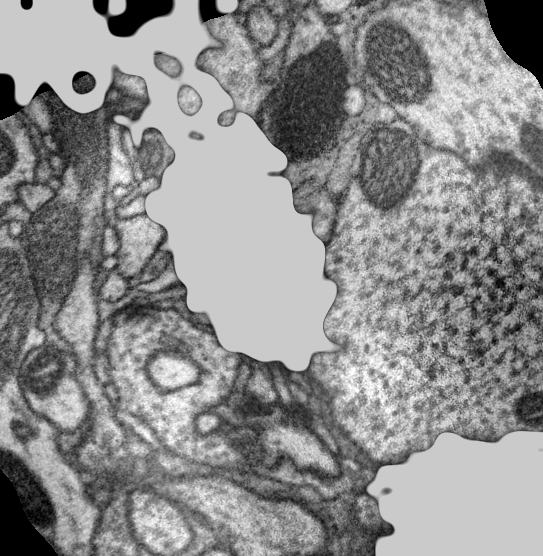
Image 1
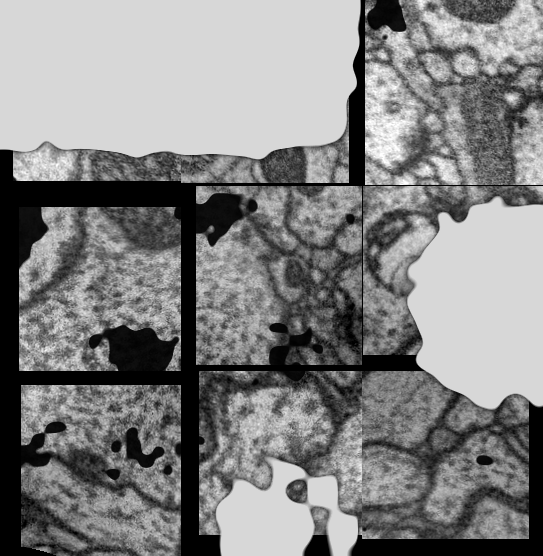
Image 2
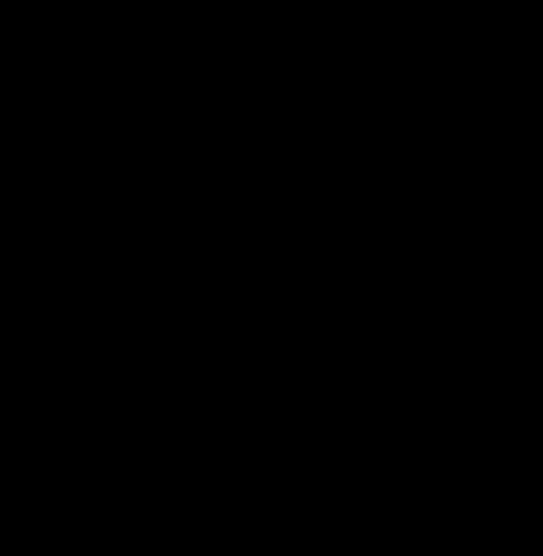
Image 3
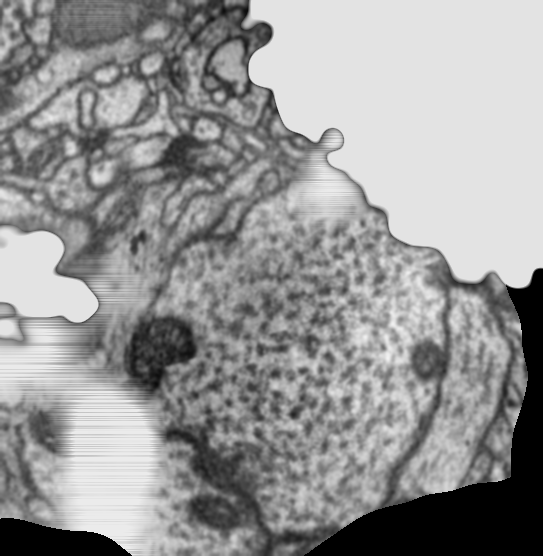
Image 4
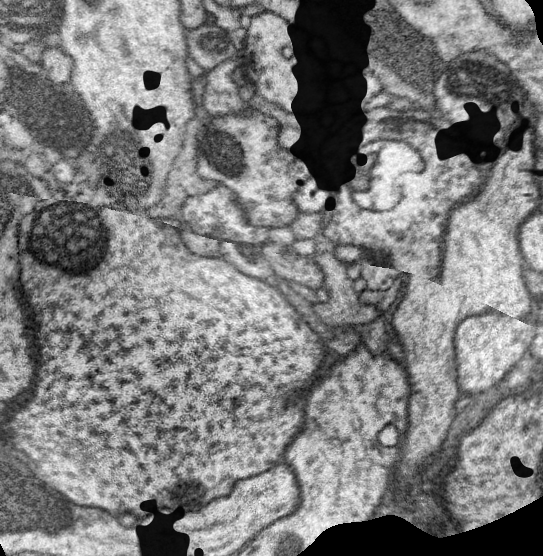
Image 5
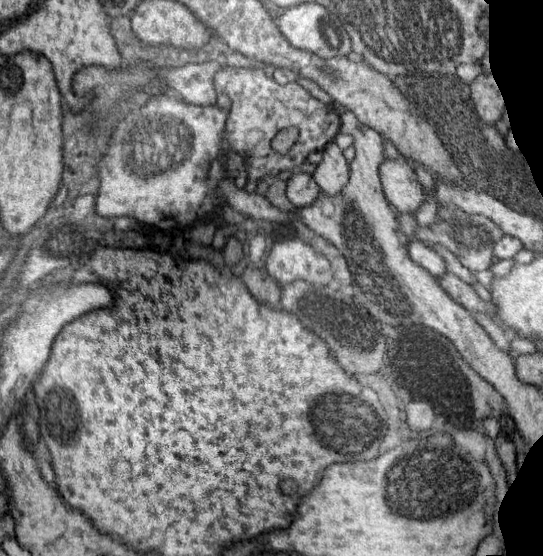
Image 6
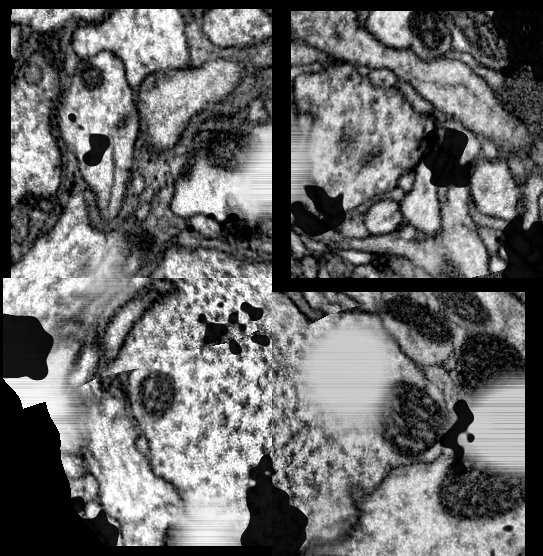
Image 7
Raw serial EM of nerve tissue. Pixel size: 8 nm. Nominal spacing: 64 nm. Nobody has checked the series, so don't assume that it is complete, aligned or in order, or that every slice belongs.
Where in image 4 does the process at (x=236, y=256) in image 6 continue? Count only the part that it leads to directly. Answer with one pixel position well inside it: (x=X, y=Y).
(x=268, y=184)

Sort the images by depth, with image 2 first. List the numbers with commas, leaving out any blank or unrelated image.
2, 5, 4, 1, 7, 6

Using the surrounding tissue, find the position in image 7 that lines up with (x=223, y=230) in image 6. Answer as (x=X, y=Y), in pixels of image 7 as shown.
(x=299, y=249)

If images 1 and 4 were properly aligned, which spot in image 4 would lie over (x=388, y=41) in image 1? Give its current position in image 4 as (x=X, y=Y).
(x=43, y=427)

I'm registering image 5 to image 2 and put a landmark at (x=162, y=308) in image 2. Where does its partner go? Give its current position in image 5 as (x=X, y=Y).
(x=148, y=327)

